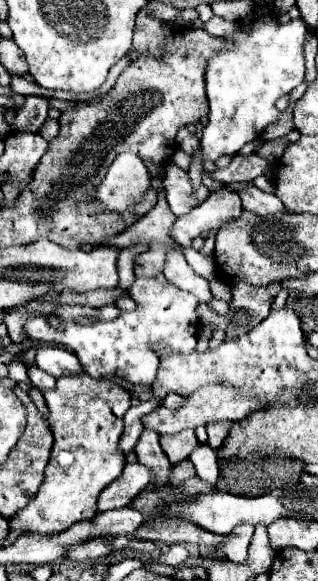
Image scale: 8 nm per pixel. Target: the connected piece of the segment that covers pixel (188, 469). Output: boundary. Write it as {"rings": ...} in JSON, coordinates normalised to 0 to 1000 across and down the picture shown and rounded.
{"rings":[[[585,790],[585,793],[560,797],[560,800],[547,800],[541,818],[535,818],[535,831],[541,831],[541,835],[572,835],[572,831],[579,831],[579,824],[610,821],[610,818],[616,818],[610,800],[604,800],[604,793],[597,793],[597,790]]]}

